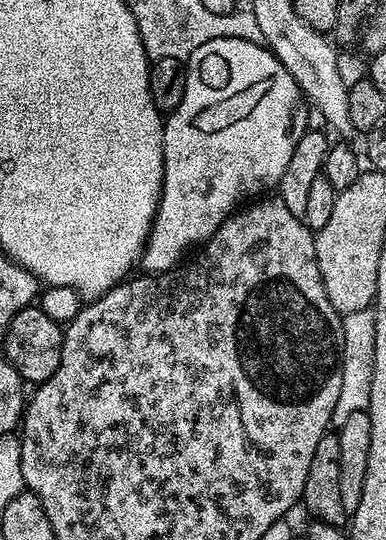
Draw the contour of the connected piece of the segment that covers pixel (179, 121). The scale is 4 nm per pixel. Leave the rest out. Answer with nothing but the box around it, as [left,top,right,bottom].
[142,37,310,275]

